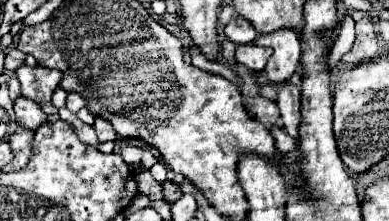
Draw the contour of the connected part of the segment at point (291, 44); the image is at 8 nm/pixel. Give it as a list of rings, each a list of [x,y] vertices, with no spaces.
[[[279,29],[273,33],[257,35],[257,45],[265,45],[273,49],[273,55],[267,61],[265,73],[271,83],[287,81],[299,65],[301,49],[299,49],[299,35],[295,29]]]

